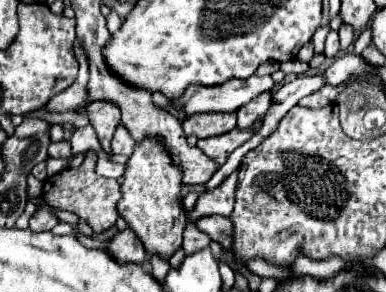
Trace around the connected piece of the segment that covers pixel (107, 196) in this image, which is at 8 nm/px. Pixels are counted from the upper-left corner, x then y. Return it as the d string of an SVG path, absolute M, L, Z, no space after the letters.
M89 150L85 154L85 162L79 168L65 168L63 172L59 172L43 182L43 198L53 208L63 208L63 210L75 212L79 218L87 220L87 224L93 228L95 234L99 234L117 222L117 218L119 218L117 202L121 198L121 192L119 192L117 180L101 178L95 172L95 164L97 164L97 154L93 150Z

